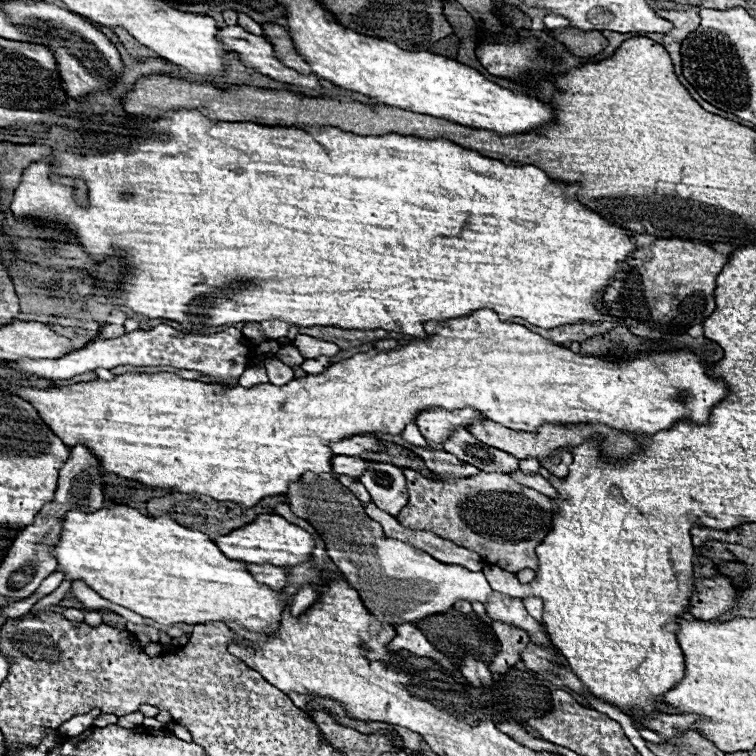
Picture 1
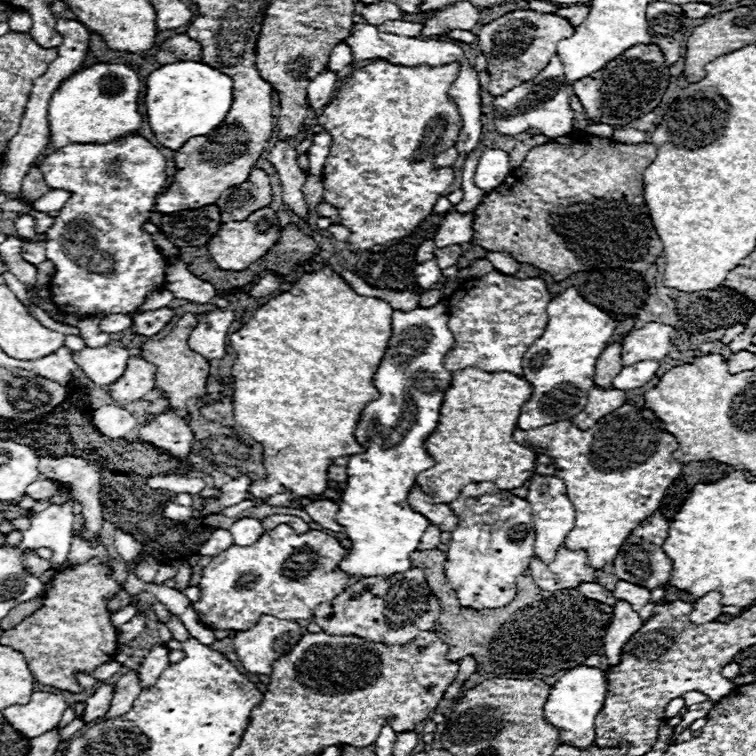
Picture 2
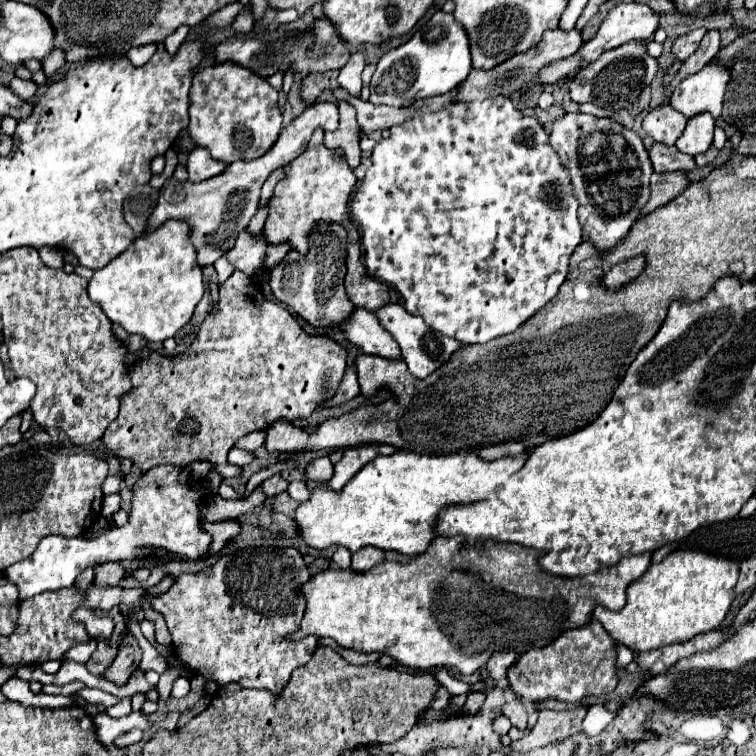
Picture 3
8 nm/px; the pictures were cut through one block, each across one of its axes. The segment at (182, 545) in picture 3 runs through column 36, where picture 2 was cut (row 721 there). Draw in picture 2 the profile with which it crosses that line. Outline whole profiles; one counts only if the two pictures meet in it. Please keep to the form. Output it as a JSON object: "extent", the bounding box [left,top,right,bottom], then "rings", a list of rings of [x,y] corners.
{"extent":[544,666,608,750],"rings":[[[576,666],[572,670],[566,670],[566,674],[550,688],[550,696],[544,704],[544,718],[558,730],[560,744],[568,742],[580,750],[590,748],[594,744],[594,720],[604,706],[604,698],[608,692],[606,686],[608,682],[602,670]]]}

